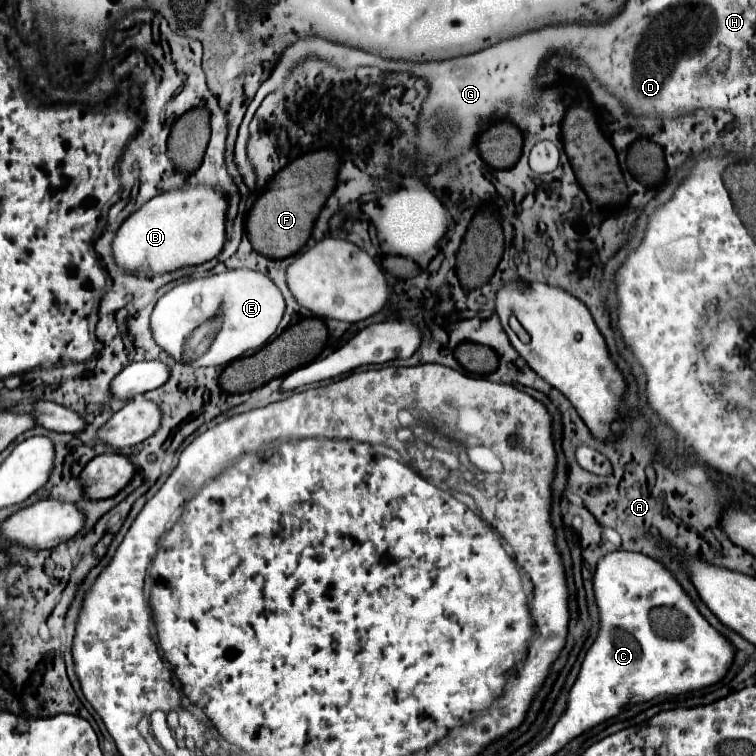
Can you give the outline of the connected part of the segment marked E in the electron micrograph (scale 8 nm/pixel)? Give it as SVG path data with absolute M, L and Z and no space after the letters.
M228 269L222 273L214 273L198 279L180 279L170 291L166 291L154 311L152 311L152 335L156 343L170 353L176 361L182 359L184 339L206 319L222 313L222 329L212 341L210 349L192 361L192 365L208 367L208 365L228 365L238 359L246 351L260 349L278 329L286 303L280 289L274 285L270 277L252 269Z

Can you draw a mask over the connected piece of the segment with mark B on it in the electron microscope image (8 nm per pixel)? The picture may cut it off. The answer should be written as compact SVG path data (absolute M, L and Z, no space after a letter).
M182 185L152 197L118 229L112 251L120 269L134 275L158 275L214 259L226 241L228 199L222 189Z

